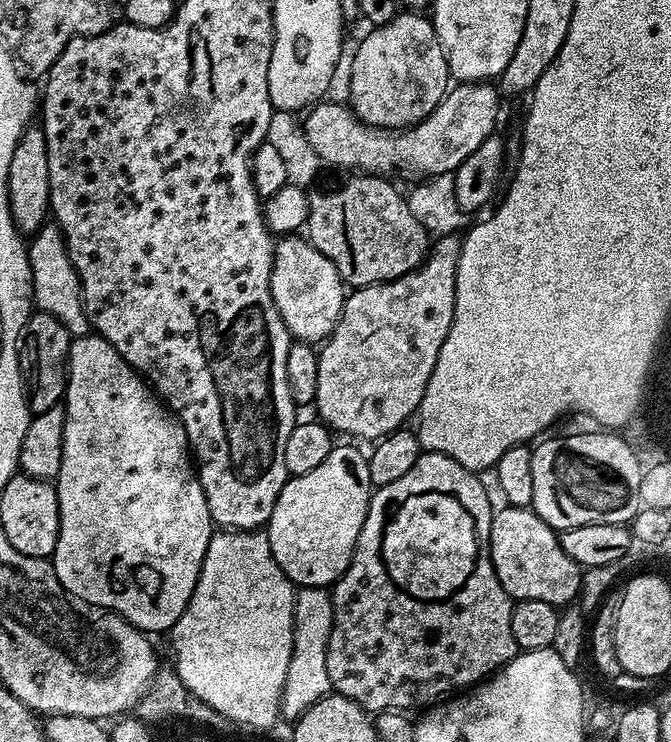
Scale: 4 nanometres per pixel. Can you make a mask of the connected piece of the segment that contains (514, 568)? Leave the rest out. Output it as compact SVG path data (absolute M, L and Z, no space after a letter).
M504 506L493 515L490 554L498 582L506 594L517 600L537 600L568 606L580 595L581 565L575 564L560 545L557 529L552 528L531 508Z

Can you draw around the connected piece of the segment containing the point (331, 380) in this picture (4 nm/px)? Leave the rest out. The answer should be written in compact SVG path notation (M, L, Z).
M455 233L438 236L423 263L414 271L389 283L353 289L345 297L335 330L318 354L318 390L314 406L318 408L319 419L333 431L375 442L403 427L404 420L415 415L453 324L457 264L462 244L461 237Z

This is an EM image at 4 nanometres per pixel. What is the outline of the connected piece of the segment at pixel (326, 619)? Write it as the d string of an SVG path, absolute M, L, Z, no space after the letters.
M300 588L296 592L296 609L292 615L292 657L280 699L281 717L294 722L314 702L332 692L326 674L326 650L332 629L332 594L328 588Z

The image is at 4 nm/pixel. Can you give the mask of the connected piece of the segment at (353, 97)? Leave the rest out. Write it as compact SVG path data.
M400 10L390 22L377 24L352 56L347 103L361 122L399 130L422 122L440 105L450 87L448 63L431 19L416 10Z

